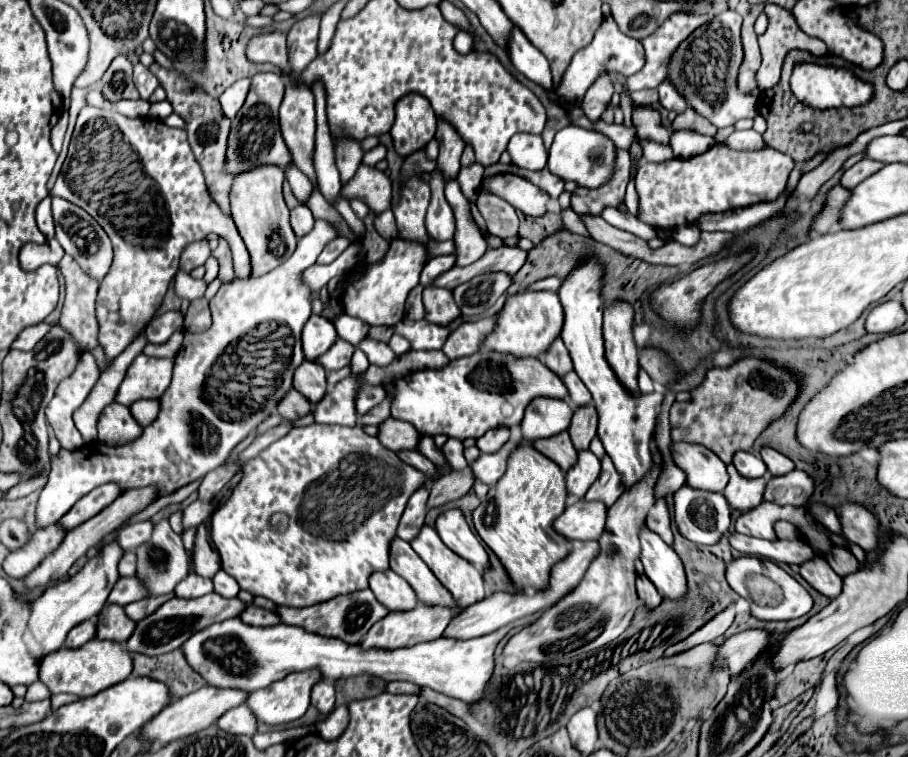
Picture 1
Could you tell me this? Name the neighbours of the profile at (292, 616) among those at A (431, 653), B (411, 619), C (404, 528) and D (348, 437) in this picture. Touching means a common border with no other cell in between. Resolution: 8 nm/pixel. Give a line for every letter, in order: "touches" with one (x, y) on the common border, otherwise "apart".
A: touches (320, 634)
B: touches (371, 626)
C: apart
D: touches (322, 600)

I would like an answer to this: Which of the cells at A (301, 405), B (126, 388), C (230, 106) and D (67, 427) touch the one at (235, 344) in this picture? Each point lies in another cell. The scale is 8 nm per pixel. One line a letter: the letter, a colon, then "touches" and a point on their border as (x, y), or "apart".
A: touches (285, 395)
B: touches (169, 381)
C: apart
D: touches (71, 449)

